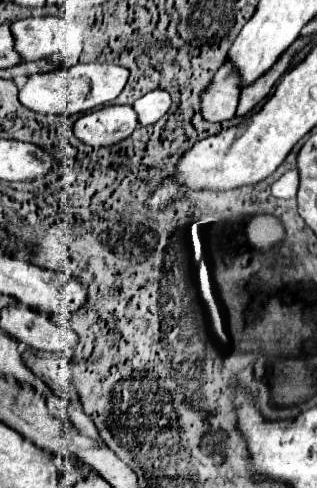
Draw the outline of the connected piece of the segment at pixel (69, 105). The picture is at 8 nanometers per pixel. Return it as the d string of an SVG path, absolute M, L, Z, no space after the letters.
M76 64L48 74L32 74L20 88L20 102L40 114L80 114L112 102L124 88L128 70L116 64Z

